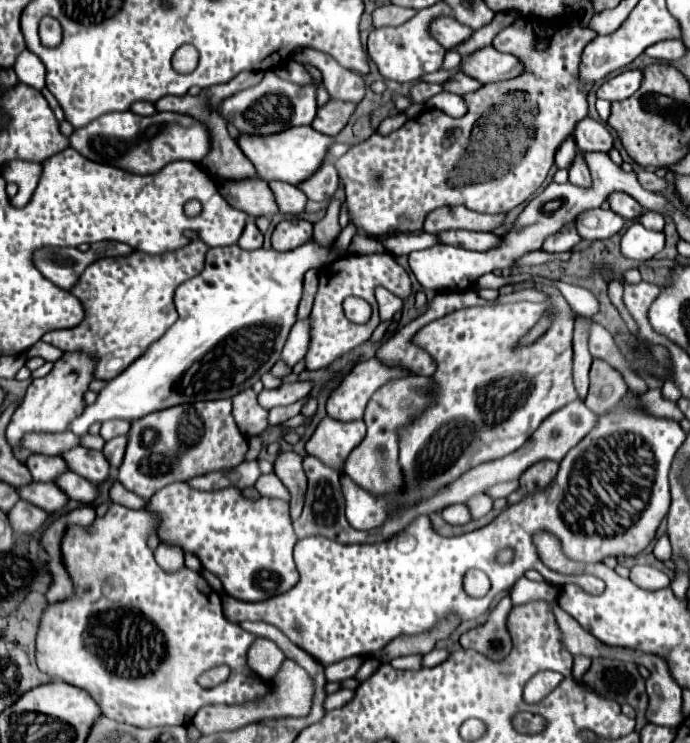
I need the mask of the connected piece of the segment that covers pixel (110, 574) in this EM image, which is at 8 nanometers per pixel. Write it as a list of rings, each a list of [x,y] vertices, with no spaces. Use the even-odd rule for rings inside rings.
[[[111,503],[103,517],[95,517],[89,531],[83,527],[69,527],[69,531],[65,531],[61,555],[65,571],[73,581],[73,597],[51,603],[45,607],[45,615],[41,615],[41,627],[35,639],[39,671],[85,689],[95,703],[99,703],[105,717],[133,727],[187,725],[203,705],[241,705],[263,697],[269,691],[269,683],[255,675],[245,663],[245,653],[257,637],[223,617],[219,595],[199,573],[187,567],[171,575],[165,573],[147,547],[149,531],[155,531],[151,513],[133,511],[115,503]],[[223,663],[231,667],[229,679],[213,689],[199,687],[197,677]]]

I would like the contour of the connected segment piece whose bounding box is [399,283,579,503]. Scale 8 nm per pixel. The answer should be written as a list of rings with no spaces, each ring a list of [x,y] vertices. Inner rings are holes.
[[[545,283],[533,287],[545,293],[547,301],[467,307],[417,331],[417,347],[425,347],[437,359],[437,371],[431,375],[437,381],[437,395],[413,423],[403,427],[399,437],[407,503],[431,497],[471,467],[517,451],[545,417],[579,397],[571,377],[573,309],[557,287]],[[551,307],[557,313],[547,333],[531,345],[521,345],[521,339]]]

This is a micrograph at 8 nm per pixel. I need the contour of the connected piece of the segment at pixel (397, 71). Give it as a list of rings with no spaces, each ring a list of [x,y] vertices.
[[[443,1],[435,3],[433,7],[421,9],[413,19],[409,19],[407,23],[403,23],[399,27],[381,27],[381,29],[373,29],[369,33],[369,39],[367,39],[369,59],[377,65],[379,73],[385,79],[399,81],[399,83],[419,81],[421,75],[441,69],[443,57],[445,57],[445,47],[441,47],[427,31],[429,23],[439,15],[451,15],[451,7]]]

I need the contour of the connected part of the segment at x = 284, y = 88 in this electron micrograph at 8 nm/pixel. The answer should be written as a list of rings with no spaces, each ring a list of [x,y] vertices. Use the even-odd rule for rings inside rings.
[[[311,67],[311,79],[313,83],[305,85],[305,87],[297,87],[295,83],[283,81],[281,77],[277,77],[273,71],[267,71],[263,81],[255,87],[249,87],[245,91],[235,93],[233,97],[225,99],[219,107],[219,113],[227,119],[227,121],[235,121],[233,125],[241,131],[241,133],[259,133],[259,135],[271,135],[277,131],[285,131],[289,127],[295,125],[311,125],[315,111],[317,111],[317,101],[315,101],[315,91],[321,85],[321,73]]]

